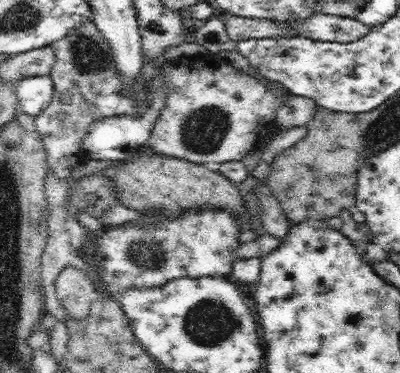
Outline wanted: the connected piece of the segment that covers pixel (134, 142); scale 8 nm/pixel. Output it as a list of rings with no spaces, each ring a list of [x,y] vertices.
[[[162,86],[153,95],[150,107],[139,118],[130,115],[112,116],[91,123],[86,137],[83,139],[83,149],[89,159],[103,159],[110,161],[135,160],[142,146],[147,146],[150,131],[154,127],[156,117],[160,115],[164,106],[163,98],[166,97],[166,88]]]

